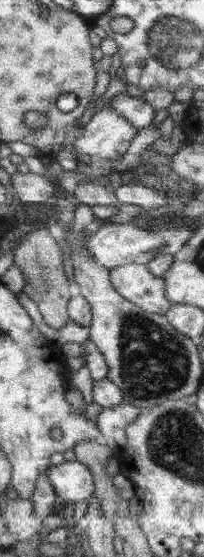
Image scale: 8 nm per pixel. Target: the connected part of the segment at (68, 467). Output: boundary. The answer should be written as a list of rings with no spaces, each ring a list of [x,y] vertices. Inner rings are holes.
[[[76,460],[64,461],[59,465],[50,464],[46,467],[46,477],[52,486],[59,505],[68,505],[69,510],[75,502],[85,500],[94,494],[94,484],[89,469]]]

